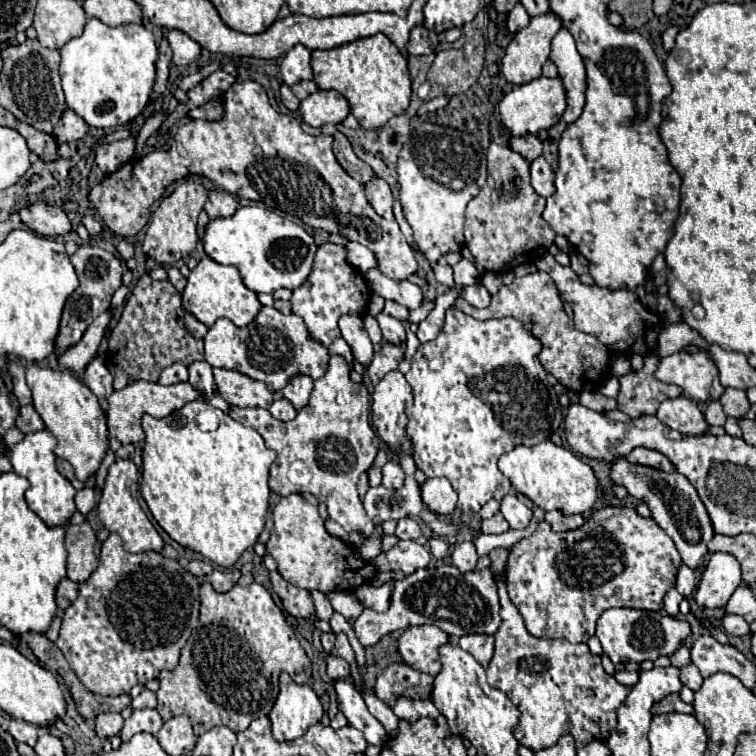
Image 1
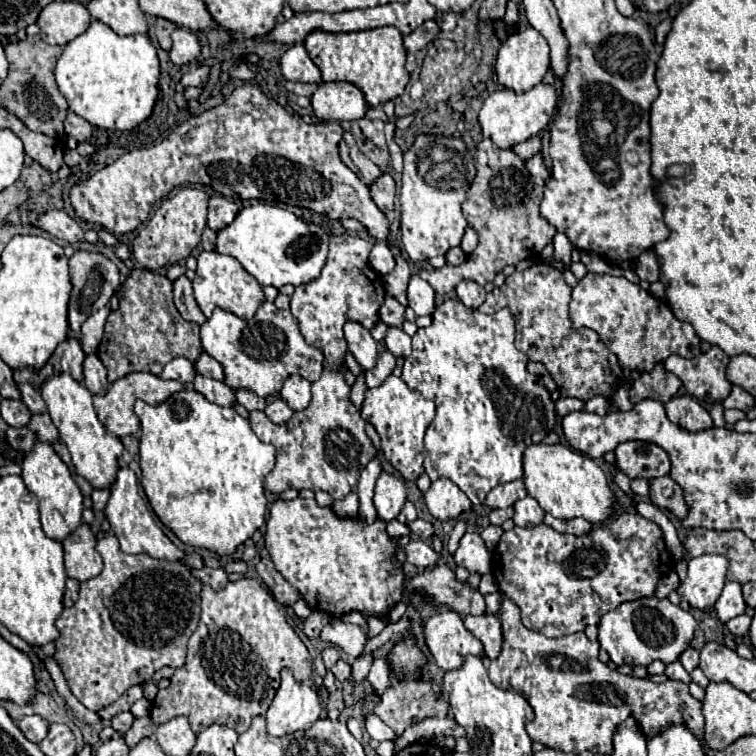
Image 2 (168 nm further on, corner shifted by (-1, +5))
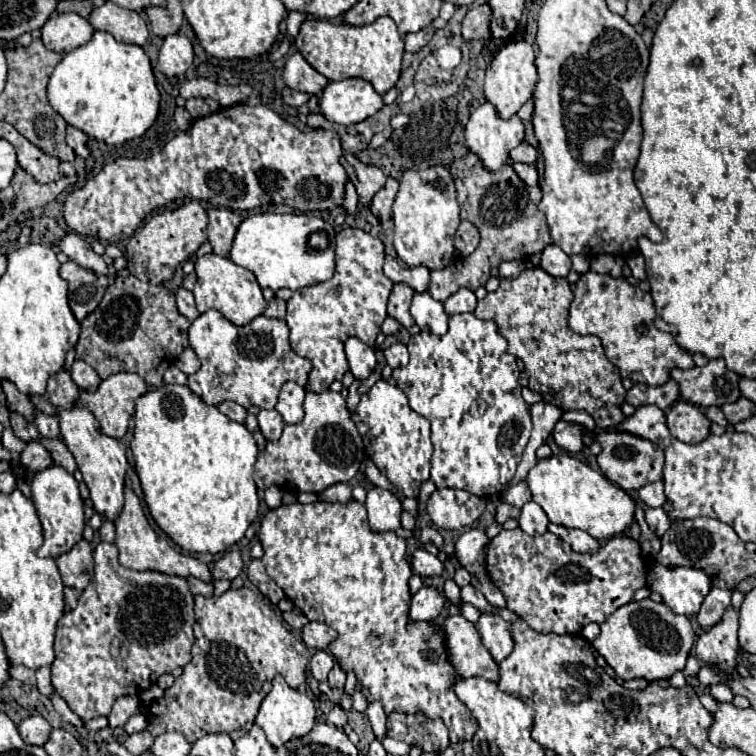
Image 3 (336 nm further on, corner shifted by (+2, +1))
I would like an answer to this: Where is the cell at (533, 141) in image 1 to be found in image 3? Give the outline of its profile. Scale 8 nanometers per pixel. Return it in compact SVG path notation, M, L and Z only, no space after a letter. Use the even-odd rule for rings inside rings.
M524 140L518 148L514 148L514 150L510 152L510 160L512 160L512 162L534 164L534 162L536 162L536 158L538 158L538 150L536 150L534 146L530 146L526 140Z

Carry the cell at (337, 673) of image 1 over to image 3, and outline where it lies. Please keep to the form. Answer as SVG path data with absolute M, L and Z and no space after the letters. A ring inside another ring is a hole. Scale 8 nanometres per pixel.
M336 664L336 666L330 670L330 674L328 674L328 684L330 684L332 690L334 690L334 688L342 690L342 688L344 688L344 682L346 682L346 672Z

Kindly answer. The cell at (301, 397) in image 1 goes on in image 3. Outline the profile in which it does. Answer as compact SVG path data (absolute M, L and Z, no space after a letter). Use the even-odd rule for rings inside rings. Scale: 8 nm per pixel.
M286 382L282 386L276 410L282 414L286 424L296 424L304 418L304 394L306 390L296 382Z

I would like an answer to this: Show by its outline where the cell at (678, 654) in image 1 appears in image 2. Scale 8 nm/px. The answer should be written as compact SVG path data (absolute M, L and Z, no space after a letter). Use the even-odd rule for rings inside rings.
M687 648L687 650L681 654L679 662L685 666L685 670L687 670L687 672L691 672L693 668L697 668L697 666L699 666L699 652L697 652L695 648Z

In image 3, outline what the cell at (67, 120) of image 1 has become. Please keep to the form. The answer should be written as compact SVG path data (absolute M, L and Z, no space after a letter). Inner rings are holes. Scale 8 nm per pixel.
M68 126L68 130L66 130L66 142L68 142L68 146L78 154L78 156L82 156L82 158L86 158L88 156L88 136L82 132L82 130L78 130L78 128L74 128L74 126Z

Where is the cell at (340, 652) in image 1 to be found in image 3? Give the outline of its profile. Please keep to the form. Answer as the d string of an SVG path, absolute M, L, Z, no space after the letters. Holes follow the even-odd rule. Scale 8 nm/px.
M318 650L310 660L310 670L312 670L312 676L316 680L326 680L332 666L334 666L334 658L326 650Z

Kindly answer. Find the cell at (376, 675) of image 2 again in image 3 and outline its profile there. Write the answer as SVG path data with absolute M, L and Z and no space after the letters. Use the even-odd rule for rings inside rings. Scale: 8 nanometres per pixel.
M374 700L368 704L368 710L366 710L368 718L370 718L370 724L372 724L372 730L376 734L376 738L382 738L386 734L386 712L384 712L384 706Z

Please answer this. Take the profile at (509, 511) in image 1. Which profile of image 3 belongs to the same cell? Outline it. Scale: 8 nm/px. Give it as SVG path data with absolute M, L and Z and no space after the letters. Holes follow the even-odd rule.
M526 502L526 504L520 508L518 524L520 524L520 528L522 528L526 534L536 536L536 534L544 534L544 532L546 532L548 518L546 518L544 510L542 510L536 502Z

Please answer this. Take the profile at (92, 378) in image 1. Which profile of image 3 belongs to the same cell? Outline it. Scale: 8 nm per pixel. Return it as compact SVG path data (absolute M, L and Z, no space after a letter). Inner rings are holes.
M76 360L70 372L72 372L72 378L78 384L78 388L86 390L86 392L96 392L102 382L98 372L88 362L82 362L82 360Z

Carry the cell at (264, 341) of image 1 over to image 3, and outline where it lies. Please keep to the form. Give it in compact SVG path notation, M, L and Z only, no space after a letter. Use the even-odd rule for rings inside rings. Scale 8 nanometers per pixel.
M208 310L192 322L188 340L202 362L202 368L188 376L188 388L198 396L202 394L200 398L206 404L216 406L224 400L234 400L244 408L274 408L284 382L294 380L300 386L308 384L312 362L290 348L284 320L270 318L270 336L260 336L250 326L234 326L218 310Z

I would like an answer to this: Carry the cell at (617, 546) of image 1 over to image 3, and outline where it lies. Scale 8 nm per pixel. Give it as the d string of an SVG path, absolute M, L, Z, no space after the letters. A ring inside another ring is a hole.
M520 528L502 530L490 540L486 550L486 570L490 580L506 598L506 608L518 614L538 634L580 634L590 622L602 624L620 606L634 600L636 590L648 584L648 566L642 556L640 544L624 534L608 538L596 552L580 554L570 548L562 538L552 532L542 536L528 536Z

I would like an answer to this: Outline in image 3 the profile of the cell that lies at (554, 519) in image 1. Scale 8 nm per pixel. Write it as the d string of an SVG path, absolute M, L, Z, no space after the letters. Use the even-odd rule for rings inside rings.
M550 524L548 530L556 536L560 536L564 542L568 542L572 546L572 550L576 550L576 552L592 552L592 550L598 550L598 546L600 546L598 540L594 540L590 534L586 534L582 530L576 530L576 528Z

